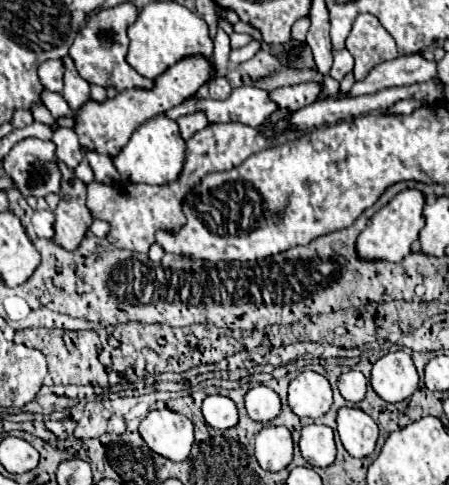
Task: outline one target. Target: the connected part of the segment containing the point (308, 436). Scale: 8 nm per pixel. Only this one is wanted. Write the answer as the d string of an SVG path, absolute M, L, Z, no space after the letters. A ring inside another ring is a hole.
M307 425L301 431L299 449L303 459L313 467L329 467L335 461L337 447L333 441L333 429L327 425Z

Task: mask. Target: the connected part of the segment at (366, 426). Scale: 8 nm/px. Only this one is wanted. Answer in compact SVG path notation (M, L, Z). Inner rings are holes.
M349 407L339 409L337 431L349 455L361 459L369 457L375 451L379 429L377 423L361 409L349 409Z

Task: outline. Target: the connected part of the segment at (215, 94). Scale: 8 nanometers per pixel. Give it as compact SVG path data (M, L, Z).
M219 77L219 79L213 79L209 83L209 97L211 99L227 99L231 95L231 85L225 77Z

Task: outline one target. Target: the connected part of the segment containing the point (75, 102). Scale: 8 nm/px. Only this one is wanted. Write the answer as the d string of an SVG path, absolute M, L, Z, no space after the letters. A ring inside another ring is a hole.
M67 55L63 57L65 63L65 89L63 89L63 97L69 103L69 107L73 111L77 111L77 107L81 107L81 103L89 103L91 99L91 89L89 83L85 79L81 79L81 75L77 73L73 59Z

